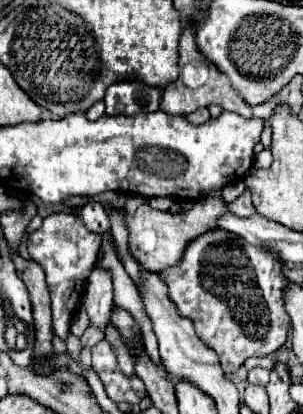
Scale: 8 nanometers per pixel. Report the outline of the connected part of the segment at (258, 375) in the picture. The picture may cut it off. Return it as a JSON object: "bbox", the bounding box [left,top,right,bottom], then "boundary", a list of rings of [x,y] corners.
{"bbox":[248,367,268,385],"boundary":[[[254,367],[254,369],[248,373],[248,383],[254,383],[254,385],[266,385],[266,383],[268,383],[268,369]]]}

